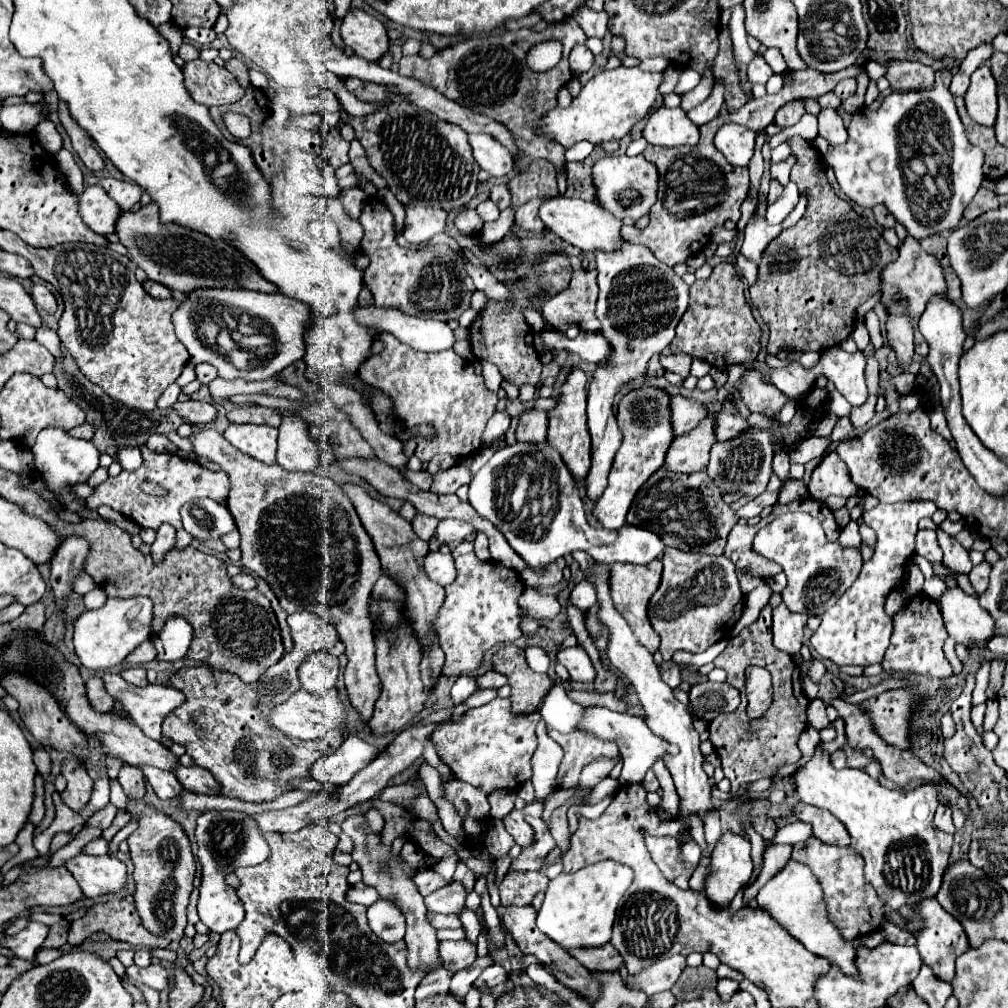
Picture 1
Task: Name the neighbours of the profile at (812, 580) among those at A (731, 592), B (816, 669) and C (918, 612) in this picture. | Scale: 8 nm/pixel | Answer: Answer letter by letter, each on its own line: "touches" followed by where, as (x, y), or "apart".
A: apart
B: apart
C: apart

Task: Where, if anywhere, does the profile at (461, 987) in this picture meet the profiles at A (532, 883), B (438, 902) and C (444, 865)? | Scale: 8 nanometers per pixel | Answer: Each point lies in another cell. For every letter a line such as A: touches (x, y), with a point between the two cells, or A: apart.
A: apart
B: apart
C: apart

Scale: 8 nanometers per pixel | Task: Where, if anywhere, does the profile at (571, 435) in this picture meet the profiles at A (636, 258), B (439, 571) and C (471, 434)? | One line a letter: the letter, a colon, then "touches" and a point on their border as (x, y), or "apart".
A: touches (589, 434)
B: apart
C: apart

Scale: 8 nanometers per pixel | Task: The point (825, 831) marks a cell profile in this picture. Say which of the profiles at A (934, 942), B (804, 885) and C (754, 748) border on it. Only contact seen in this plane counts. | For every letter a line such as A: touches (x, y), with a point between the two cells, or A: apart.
A: apart
B: apart
C: apart

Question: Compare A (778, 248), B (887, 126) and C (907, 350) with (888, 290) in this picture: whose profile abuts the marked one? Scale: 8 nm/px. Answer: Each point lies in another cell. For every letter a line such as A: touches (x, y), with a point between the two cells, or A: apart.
A: touches (887, 265)
B: touches (914, 237)
C: touches (901, 314)

